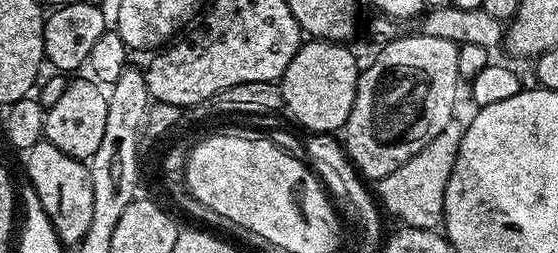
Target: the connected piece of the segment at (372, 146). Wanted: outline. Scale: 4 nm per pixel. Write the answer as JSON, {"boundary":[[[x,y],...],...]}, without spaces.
{"boundary":[[[396,35],[359,74],[353,106],[341,129],[341,144],[360,176],[377,182],[397,166],[409,162],[456,115],[455,95],[461,77],[458,72],[460,45],[445,38]]]}

